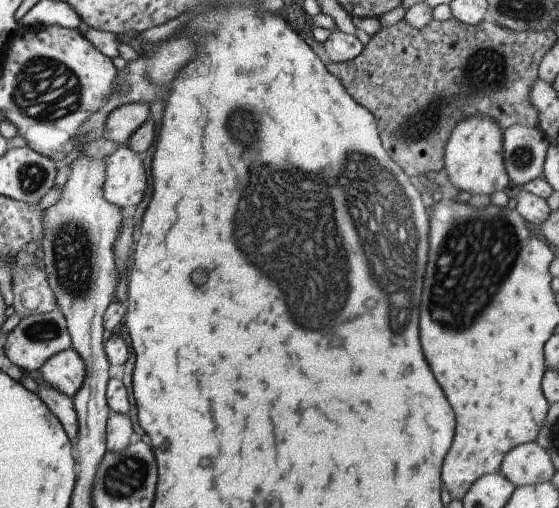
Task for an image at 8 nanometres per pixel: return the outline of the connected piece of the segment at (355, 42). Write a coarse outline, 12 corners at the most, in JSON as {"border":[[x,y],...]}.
{"border":[[339,29],[322,43],[326,62],[342,63],[355,58],[361,42]]}

